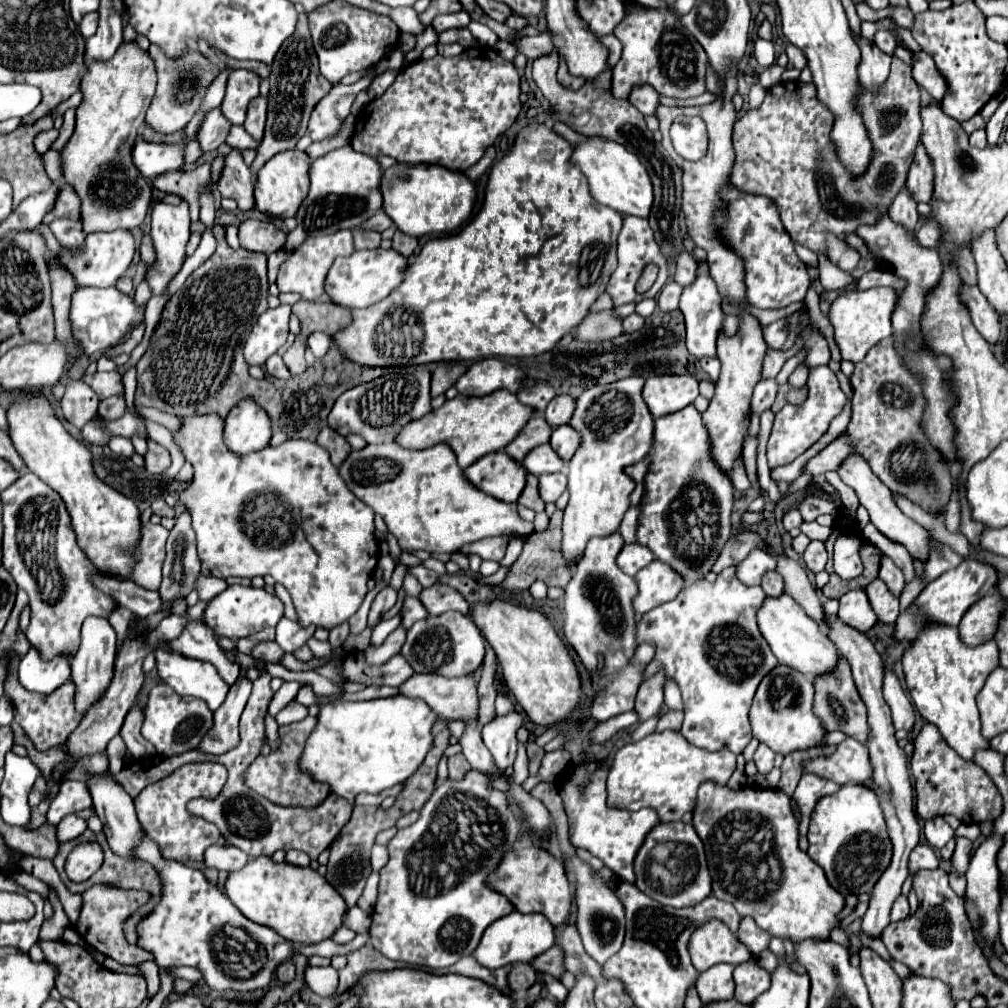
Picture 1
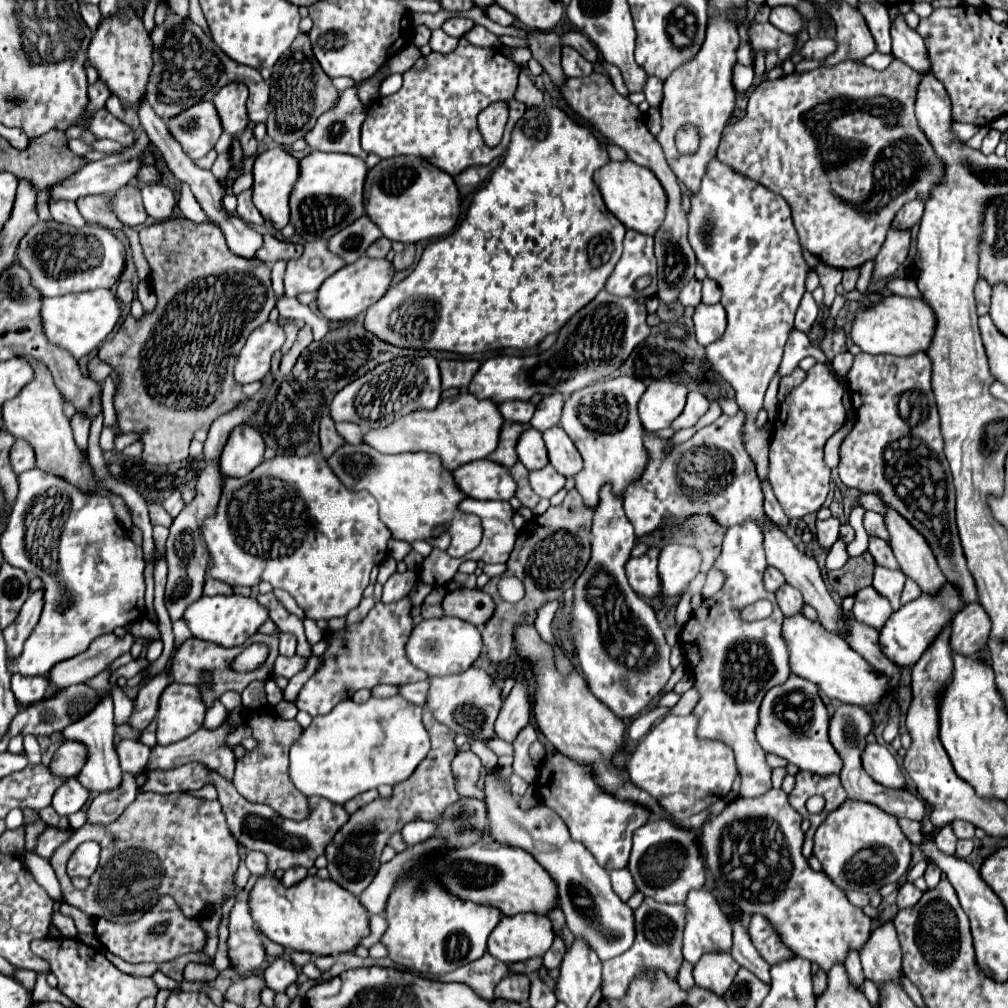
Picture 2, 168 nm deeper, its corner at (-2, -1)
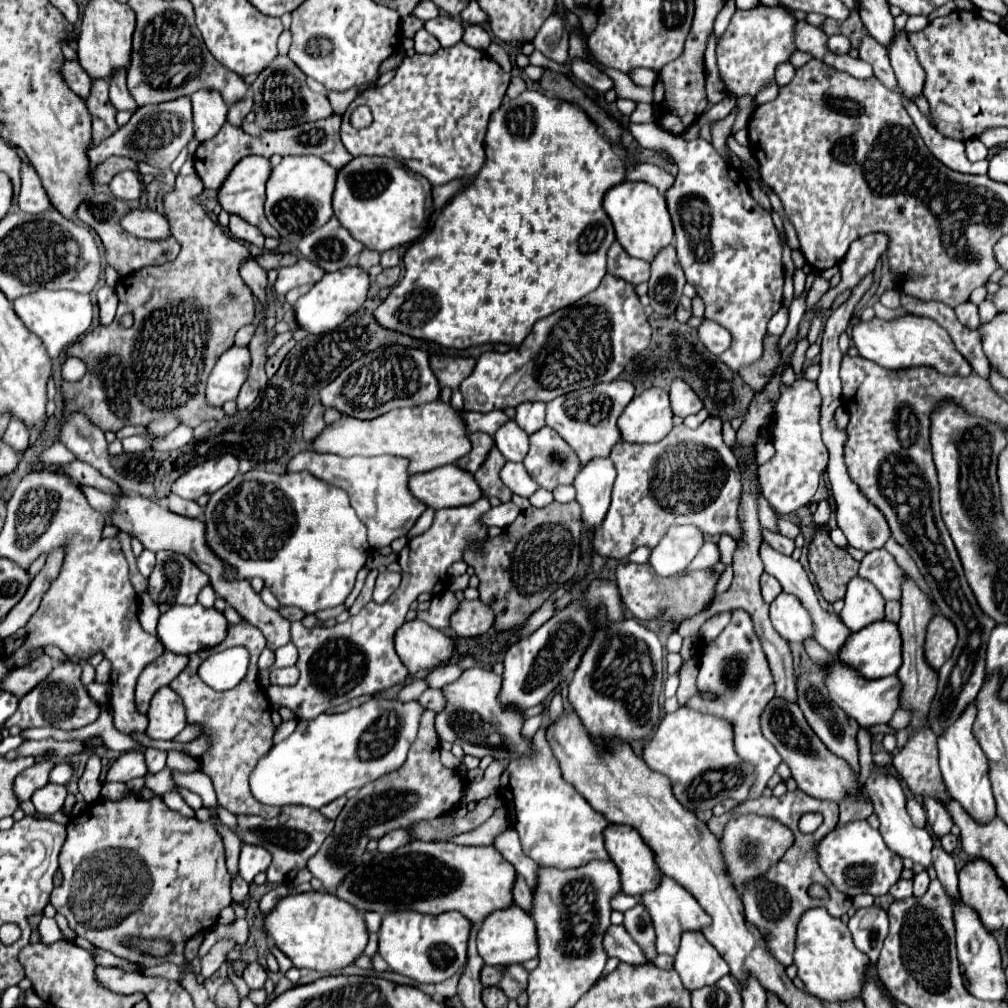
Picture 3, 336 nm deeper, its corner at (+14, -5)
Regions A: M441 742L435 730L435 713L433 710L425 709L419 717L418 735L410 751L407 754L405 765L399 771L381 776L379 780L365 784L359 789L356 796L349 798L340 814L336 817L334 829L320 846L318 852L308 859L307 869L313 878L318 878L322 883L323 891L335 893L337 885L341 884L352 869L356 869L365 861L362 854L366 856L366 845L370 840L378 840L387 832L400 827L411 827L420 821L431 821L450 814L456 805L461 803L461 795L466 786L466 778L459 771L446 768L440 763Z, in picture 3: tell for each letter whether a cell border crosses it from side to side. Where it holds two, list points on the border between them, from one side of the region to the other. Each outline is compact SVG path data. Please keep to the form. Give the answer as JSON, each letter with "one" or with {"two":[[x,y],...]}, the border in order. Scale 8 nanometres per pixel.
{"A":"one"}

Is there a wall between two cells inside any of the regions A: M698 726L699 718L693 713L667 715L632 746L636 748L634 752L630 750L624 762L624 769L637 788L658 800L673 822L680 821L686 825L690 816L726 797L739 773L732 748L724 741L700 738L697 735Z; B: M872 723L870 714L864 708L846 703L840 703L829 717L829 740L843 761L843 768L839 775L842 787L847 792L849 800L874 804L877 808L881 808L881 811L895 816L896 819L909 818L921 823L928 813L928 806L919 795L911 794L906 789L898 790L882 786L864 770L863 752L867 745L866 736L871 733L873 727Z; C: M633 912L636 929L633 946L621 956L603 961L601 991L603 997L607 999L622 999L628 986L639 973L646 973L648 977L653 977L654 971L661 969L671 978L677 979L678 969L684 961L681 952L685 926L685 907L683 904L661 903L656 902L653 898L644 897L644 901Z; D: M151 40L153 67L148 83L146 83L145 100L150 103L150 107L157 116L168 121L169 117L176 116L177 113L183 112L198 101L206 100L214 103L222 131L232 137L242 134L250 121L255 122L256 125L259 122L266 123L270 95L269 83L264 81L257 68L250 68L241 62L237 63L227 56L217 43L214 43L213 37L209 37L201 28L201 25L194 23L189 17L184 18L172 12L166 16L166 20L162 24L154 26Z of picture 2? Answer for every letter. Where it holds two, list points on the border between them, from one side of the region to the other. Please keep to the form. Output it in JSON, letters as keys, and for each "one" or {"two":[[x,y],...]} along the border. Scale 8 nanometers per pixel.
{"A":"one","B":"one","C":"one","D":{"two":[[211,100],[226,83],[241,82],[247,88],[245,110],[251,120]]}}

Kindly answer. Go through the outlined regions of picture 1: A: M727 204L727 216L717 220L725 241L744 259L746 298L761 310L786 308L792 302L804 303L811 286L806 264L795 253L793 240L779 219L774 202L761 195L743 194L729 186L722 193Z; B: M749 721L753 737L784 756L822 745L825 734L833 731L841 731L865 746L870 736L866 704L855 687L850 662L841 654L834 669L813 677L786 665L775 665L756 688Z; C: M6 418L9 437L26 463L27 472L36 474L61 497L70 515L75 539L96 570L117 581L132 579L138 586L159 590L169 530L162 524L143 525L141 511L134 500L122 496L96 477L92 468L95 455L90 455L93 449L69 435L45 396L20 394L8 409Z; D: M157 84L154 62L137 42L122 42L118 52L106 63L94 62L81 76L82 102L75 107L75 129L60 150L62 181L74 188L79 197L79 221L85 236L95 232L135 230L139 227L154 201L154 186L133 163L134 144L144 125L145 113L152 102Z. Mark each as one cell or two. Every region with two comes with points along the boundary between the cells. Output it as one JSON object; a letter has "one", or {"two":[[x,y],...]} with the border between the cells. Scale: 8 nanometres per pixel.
{"A":"one","B":{"two":[[812,677],[812,712],[817,716],[821,726],[827,732]]},"C":{"two":[[143,525],[141,527],[140,544],[135,554],[136,564],[132,570],[132,578]]},"D":"one"}

